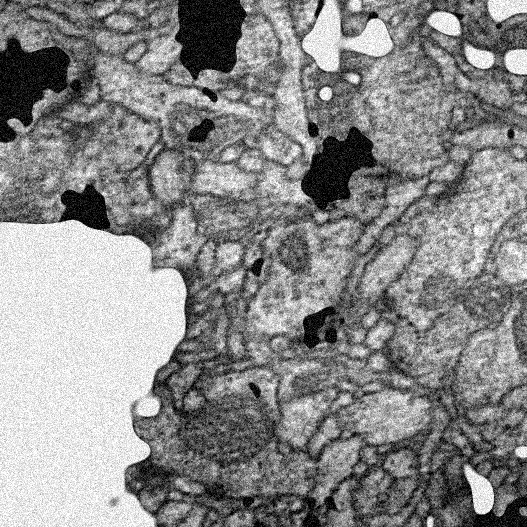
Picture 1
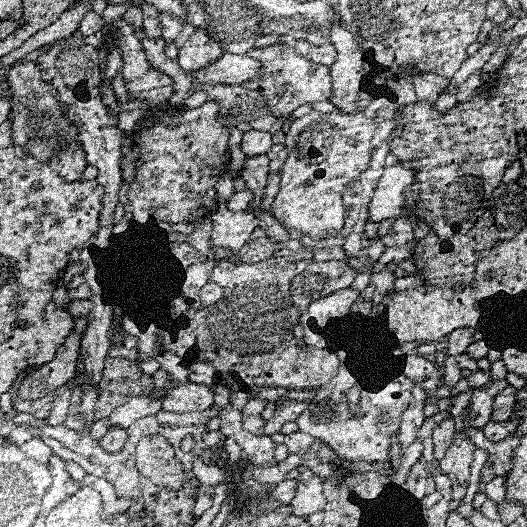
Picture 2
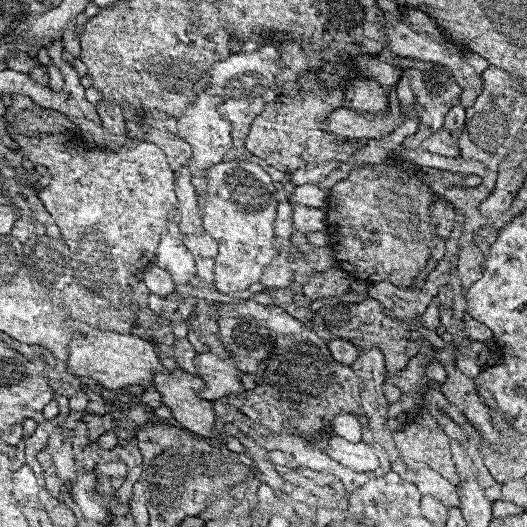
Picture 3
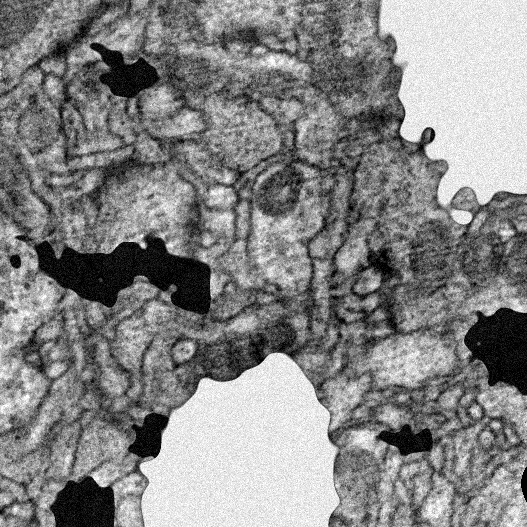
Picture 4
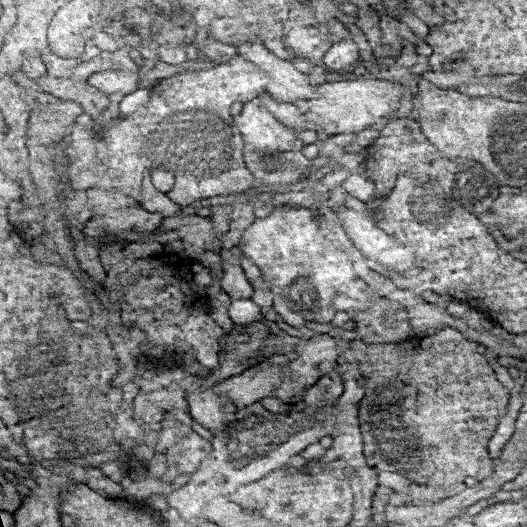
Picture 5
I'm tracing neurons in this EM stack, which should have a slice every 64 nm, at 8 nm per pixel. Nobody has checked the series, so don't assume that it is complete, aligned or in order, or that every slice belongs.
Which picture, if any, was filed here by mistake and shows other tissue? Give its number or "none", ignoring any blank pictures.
none

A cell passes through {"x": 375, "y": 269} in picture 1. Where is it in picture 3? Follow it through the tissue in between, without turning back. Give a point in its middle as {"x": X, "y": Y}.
{"x": 176, "y": 261}

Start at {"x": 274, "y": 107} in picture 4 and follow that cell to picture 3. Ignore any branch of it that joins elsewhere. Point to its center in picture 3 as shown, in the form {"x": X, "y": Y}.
{"x": 240, "y": 115}

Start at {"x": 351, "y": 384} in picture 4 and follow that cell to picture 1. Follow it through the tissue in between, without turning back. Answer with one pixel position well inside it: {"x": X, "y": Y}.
{"x": 334, "y": 464}

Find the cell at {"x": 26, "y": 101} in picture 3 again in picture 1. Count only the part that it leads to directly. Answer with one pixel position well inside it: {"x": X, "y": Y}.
{"x": 453, "y": 240}

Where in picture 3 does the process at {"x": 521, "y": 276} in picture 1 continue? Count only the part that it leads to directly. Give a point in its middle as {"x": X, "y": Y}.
{"x": 0, "y": 219}

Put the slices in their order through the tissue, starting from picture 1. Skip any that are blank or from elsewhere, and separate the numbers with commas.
1, 5, 2, 4, 3

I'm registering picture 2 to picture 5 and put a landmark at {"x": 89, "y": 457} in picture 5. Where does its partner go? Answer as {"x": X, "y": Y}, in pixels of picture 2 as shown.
{"x": 68, "y": 43}

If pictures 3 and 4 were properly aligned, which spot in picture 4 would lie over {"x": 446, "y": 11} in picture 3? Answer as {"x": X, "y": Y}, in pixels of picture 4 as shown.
{"x": 80, "y": 11}

